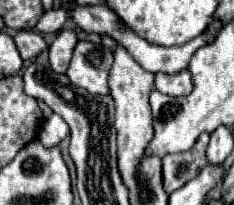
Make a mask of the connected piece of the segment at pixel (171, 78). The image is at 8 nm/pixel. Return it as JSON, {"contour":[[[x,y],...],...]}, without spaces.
{"contour":[[[183,69],[175,75],[163,75],[163,73],[155,75],[155,89],[165,95],[171,95],[171,97],[189,95],[191,87],[193,87],[193,79],[189,69]]]}

